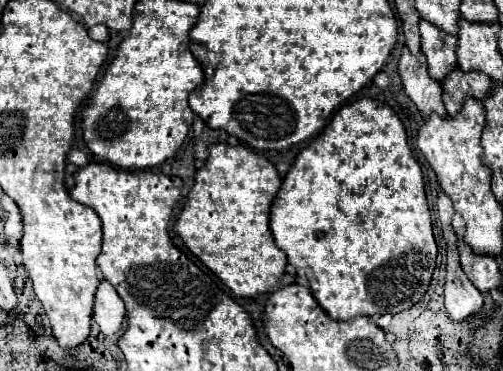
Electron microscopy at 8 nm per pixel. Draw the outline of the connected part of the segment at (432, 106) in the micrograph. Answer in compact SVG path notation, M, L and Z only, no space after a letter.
M403 48L399 60L399 74L407 96L415 102L423 118L429 118L431 114L439 114L447 118L447 110L443 104L443 88L441 84L429 78L423 54L413 56L407 48Z

